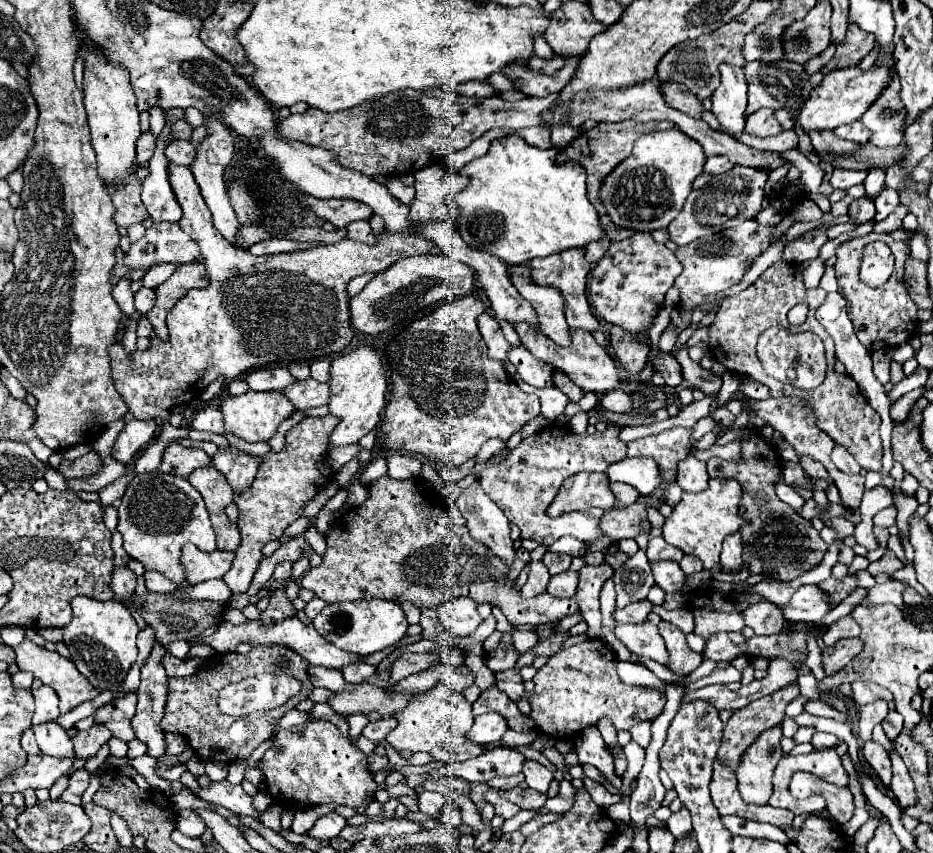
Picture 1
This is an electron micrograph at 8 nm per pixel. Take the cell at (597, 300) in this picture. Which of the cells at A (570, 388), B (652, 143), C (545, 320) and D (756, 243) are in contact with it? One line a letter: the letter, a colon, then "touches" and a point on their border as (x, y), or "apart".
A: apart
B: touches (642, 231)
C: apart
D: touches (681, 265)

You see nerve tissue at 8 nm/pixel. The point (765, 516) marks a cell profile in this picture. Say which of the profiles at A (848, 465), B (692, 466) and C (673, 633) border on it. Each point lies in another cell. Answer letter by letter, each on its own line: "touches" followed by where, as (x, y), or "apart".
A: apart
B: touches (707, 470)
C: apart

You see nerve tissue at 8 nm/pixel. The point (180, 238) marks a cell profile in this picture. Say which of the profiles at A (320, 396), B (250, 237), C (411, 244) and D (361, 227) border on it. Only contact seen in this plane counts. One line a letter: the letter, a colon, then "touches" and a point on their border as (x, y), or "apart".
A: apart
B: apart
C: touches (191, 239)
D: apart

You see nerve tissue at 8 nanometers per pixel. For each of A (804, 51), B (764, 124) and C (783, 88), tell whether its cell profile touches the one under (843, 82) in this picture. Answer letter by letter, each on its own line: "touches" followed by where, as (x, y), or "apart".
A: apart
B: apart
C: touches (808, 97)

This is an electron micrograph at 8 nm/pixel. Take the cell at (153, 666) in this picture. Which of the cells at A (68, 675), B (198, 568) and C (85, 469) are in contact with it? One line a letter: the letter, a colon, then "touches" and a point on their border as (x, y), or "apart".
A: apart
B: apart
C: apart

